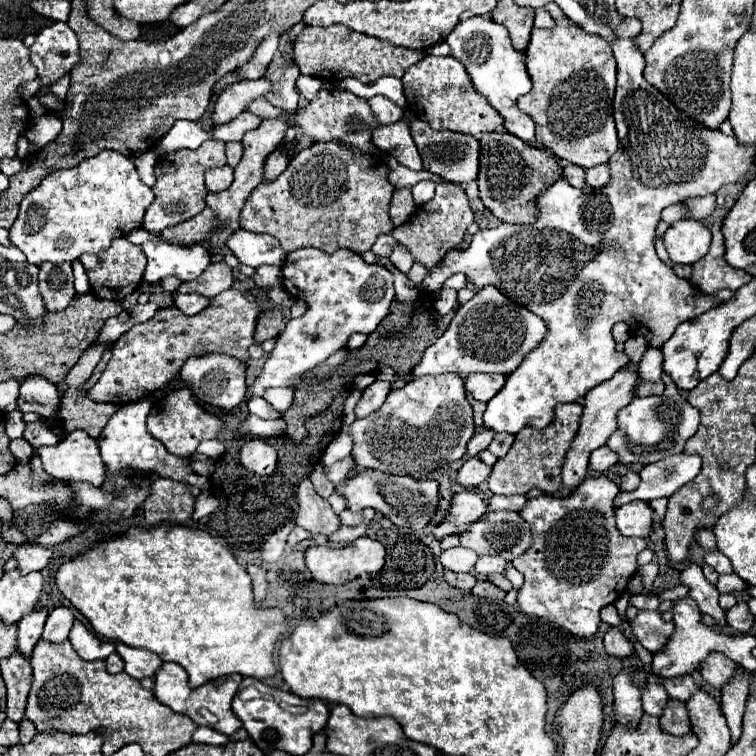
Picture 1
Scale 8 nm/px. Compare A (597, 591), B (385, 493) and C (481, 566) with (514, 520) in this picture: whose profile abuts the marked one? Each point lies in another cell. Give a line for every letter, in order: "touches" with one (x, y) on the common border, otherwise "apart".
A: touches (530, 537)
B: apart
C: touches (495, 555)

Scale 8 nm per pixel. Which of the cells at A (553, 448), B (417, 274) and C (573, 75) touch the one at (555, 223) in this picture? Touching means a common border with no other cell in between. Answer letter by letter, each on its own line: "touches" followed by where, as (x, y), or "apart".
A: touches (550, 421)
B: touches (424, 277)
C: touches (616, 133)

